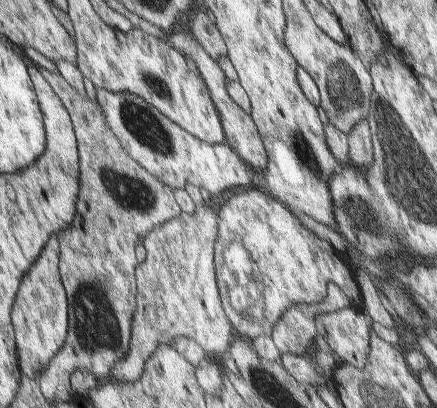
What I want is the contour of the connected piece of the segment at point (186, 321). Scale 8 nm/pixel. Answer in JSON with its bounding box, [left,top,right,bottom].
[110,203,236,382]

